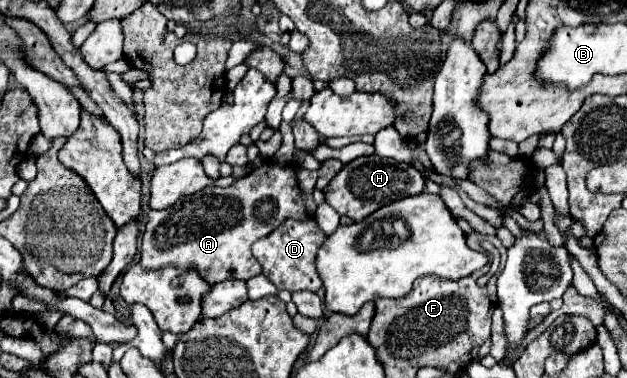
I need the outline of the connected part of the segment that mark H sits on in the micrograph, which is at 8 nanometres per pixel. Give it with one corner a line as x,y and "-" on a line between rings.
372,154
356,158
354,162
346,164
326,186
324,198
340,216
348,216
354,222
360,222
374,210
378,210
382,204
386,204
390,198
398,196
408,198
422,192
424,192
424,176
414,166

